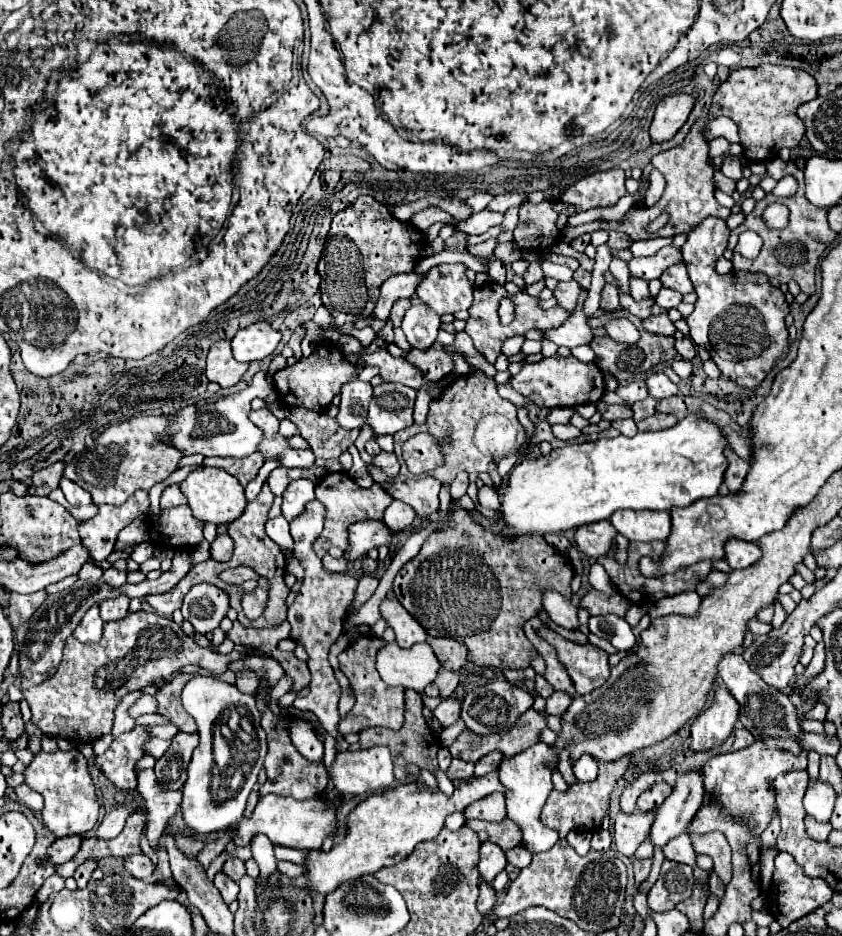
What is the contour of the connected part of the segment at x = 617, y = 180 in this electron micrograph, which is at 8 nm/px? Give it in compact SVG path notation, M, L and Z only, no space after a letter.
M609 169L579 179L561 195L561 201L577 205L579 209L587 211L591 207L615 205L623 195L625 195L625 171Z

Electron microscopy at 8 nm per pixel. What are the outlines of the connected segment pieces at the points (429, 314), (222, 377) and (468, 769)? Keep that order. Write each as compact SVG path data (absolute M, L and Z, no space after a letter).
M415 303L405 311L401 329L405 331L405 337L411 343L411 347L429 349L437 339L439 325L441 319L435 311L429 311L425 303Z
M217 341L209 349L205 375L209 381L219 383L221 387L233 387L241 381L247 367L249 367L247 363L235 361L235 357L231 355L231 343L229 341Z
M453 759L449 769L447 769L447 777L451 781L455 781L455 779L469 779L469 777L473 777L473 765L467 763L467 761L461 761L461 759Z

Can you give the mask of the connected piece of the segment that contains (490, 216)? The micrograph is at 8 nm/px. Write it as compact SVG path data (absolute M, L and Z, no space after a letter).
M485 209L485 211L481 211L481 213L473 213L469 219L461 221L459 227L455 227L455 229L463 231L463 233L467 233L467 235L481 235L481 233L485 233L489 227L501 225L501 223L503 223L503 217L505 217L505 213L495 213L495 211Z

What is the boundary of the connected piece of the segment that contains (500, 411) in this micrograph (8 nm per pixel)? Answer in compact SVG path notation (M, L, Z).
M473 371L473 373L465 375L465 377L453 377L453 379L445 385L441 397L437 397L437 399L431 403L427 423L424 425L414 423L411 427L403 429L405 431L401 430L393 435L394 453L397 455L401 464L400 474L406 477L414 477L414 475L406 469L401 448L403 442L421 432L427 432L429 435L433 435L437 441L443 441L445 435L451 435L451 447L441 447L445 462L439 469L429 471L429 475L435 477L435 479L438 479L441 483L445 483L445 481L451 483L453 477L455 477L459 471L467 471L467 473L481 473L481 471L485 471L485 473L489 473L491 479L495 481L495 487L501 485L501 475L499 475L499 471L497 471L497 463L499 463L505 455L521 455L521 453L525 453L531 443L549 441L549 443L557 449L557 447L565 447L571 443L583 443L585 439L587 441L595 441L600 438L614 438L620 435L618 430L610 427L607 431L602 433L581 435L574 441L564 442L559 439L553 439L551 425L547 423L545 415L547 415L547 409L541 411L541 425L537 427L533 441L525 443L525 429L523 429L521 423L517 421L517 407L515 407L511 401L499 397L497 385L495 385L493 379L485 377L483 371Z

